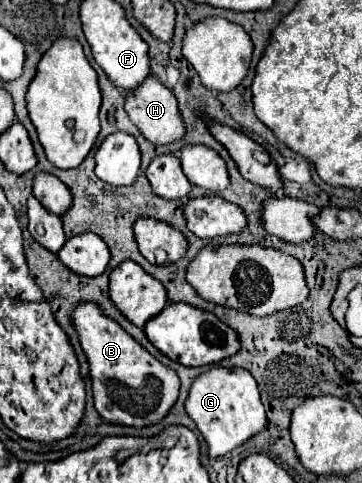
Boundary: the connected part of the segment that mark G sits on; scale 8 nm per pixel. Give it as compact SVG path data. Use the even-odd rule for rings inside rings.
M214 366L208 372L200 374L190 388L186 412L194 420L202 438L206 440L210 448L210 458L220 458L232 452L266 426L266 414L260 400L258 384L252 374L242 368Z

